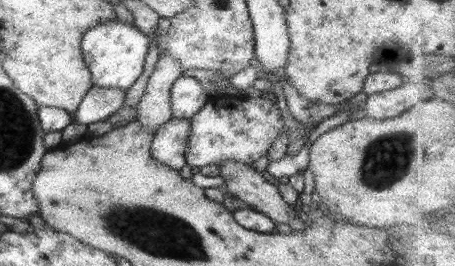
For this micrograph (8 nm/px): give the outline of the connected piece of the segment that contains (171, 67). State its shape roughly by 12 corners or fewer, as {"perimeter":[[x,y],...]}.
{"perimeter":[[158,54],[135,121],[154,133],[172,118],[170,88],[182,71]]}

